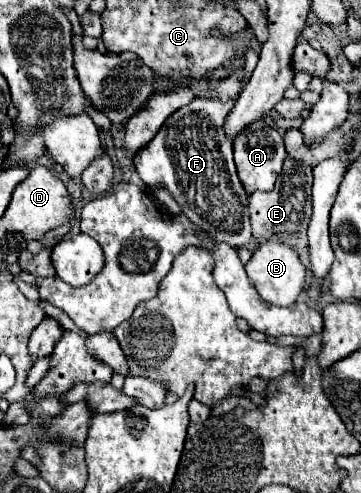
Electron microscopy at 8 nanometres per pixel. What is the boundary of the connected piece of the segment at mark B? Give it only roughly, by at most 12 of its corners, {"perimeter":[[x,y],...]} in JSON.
{"perimeter":[[263,242],[245,264],[259,296],[291,306],[305,286],[295,250]]}

